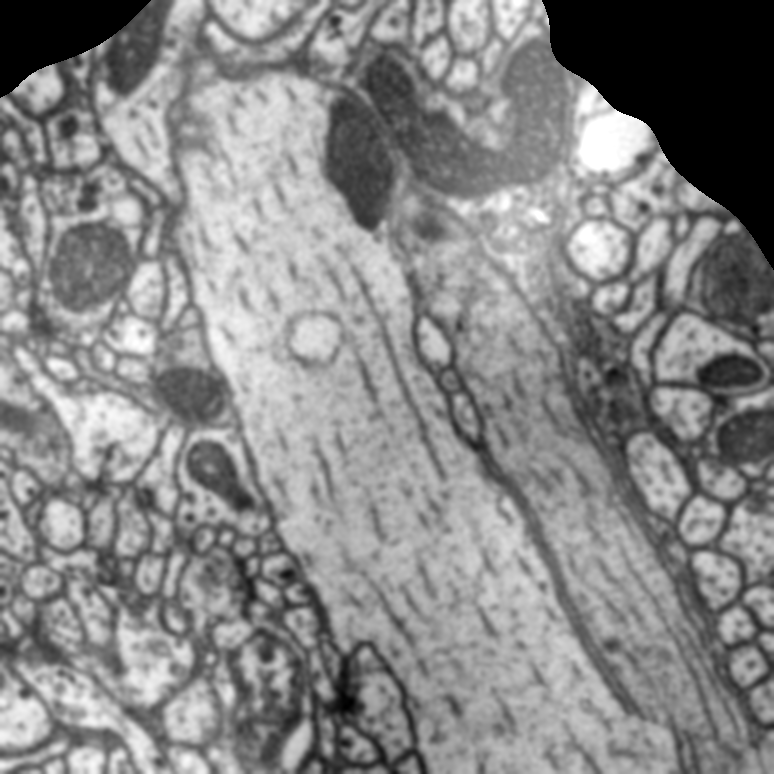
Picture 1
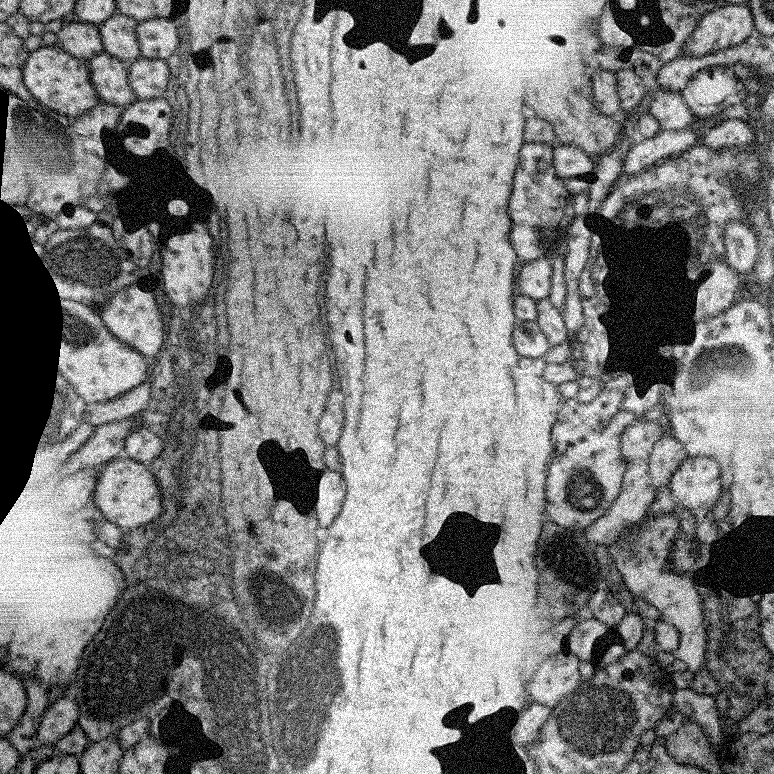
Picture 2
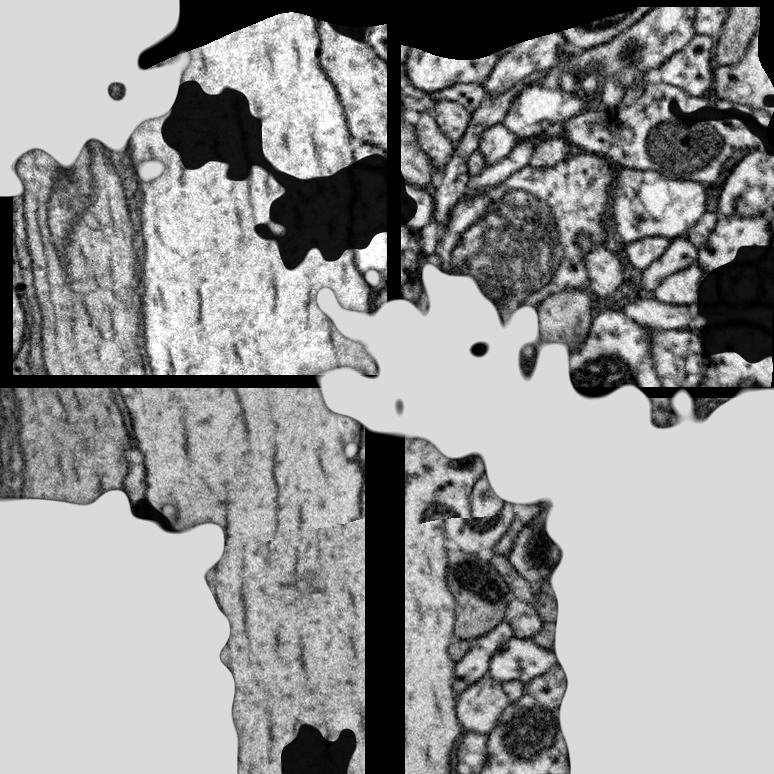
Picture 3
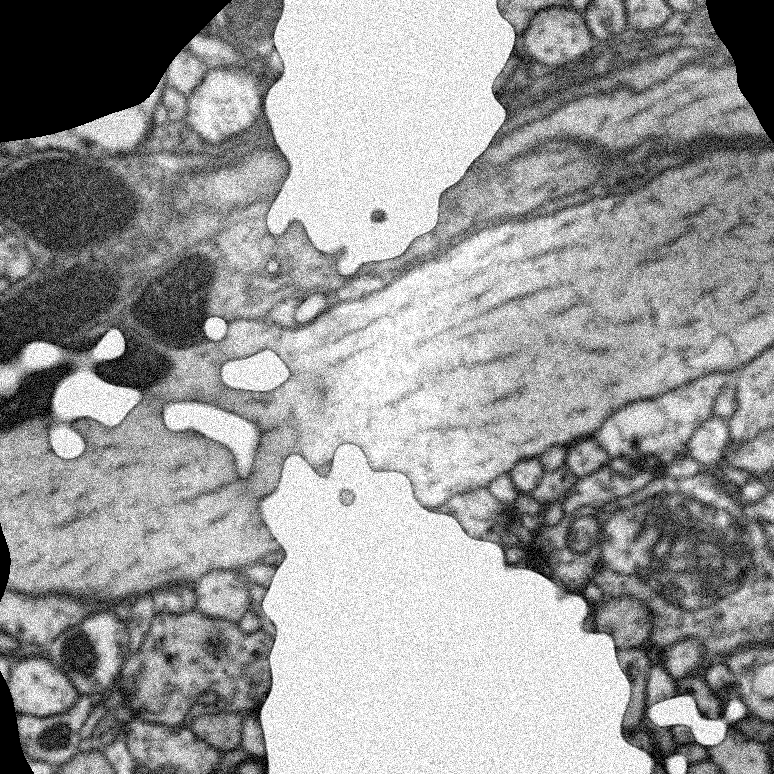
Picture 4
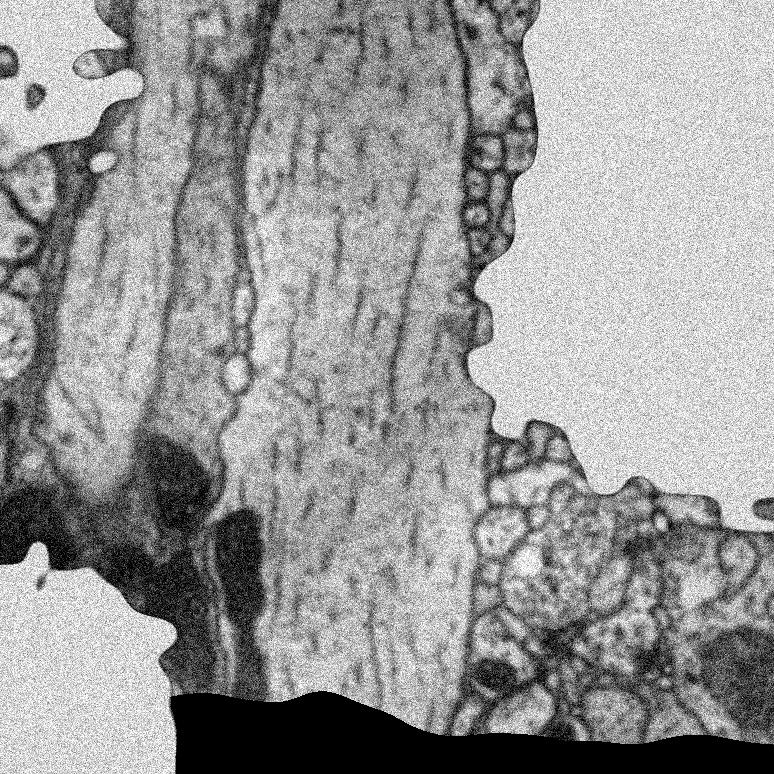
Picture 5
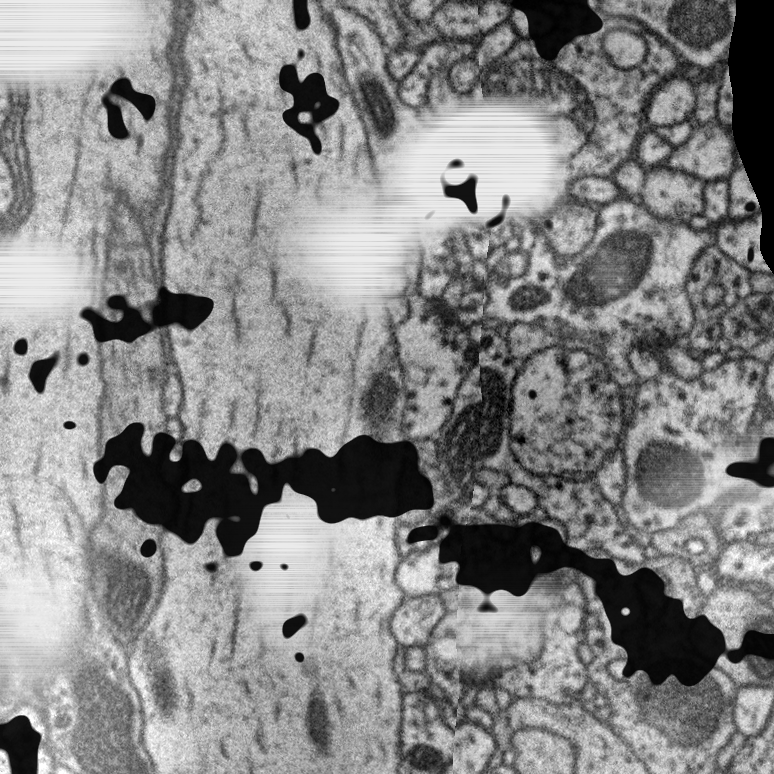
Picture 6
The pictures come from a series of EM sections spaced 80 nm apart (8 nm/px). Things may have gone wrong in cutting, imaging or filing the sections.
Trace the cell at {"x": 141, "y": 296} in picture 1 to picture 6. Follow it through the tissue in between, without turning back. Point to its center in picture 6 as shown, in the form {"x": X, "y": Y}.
{"x": 414, "y": 624}

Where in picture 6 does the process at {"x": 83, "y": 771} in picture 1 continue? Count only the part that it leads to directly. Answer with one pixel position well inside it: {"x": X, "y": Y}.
{"x": 675, "y": 195}

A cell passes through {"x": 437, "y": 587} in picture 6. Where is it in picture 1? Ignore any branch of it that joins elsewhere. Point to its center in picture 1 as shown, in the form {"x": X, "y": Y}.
{"x": 124, "y": 334}

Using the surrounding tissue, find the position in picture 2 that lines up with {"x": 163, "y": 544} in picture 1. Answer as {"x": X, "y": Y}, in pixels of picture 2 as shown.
{"x": 620, "y": 415}

